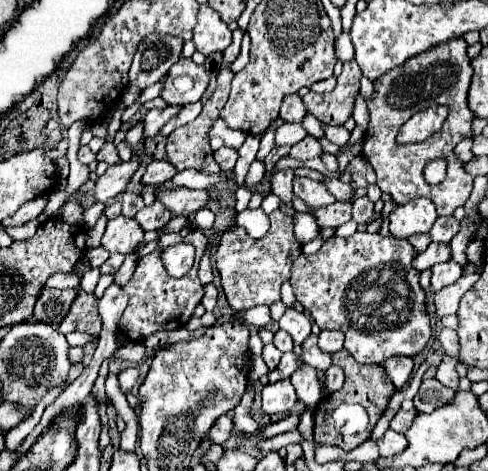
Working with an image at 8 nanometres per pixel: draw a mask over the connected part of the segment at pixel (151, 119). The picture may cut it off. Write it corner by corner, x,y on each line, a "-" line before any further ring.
167,106
167,108
153,108
147,112
145,116
145,138
149,136
155,136
159,134
161,126
171,118
171,116
176,116
177,112
181,109
181,106

